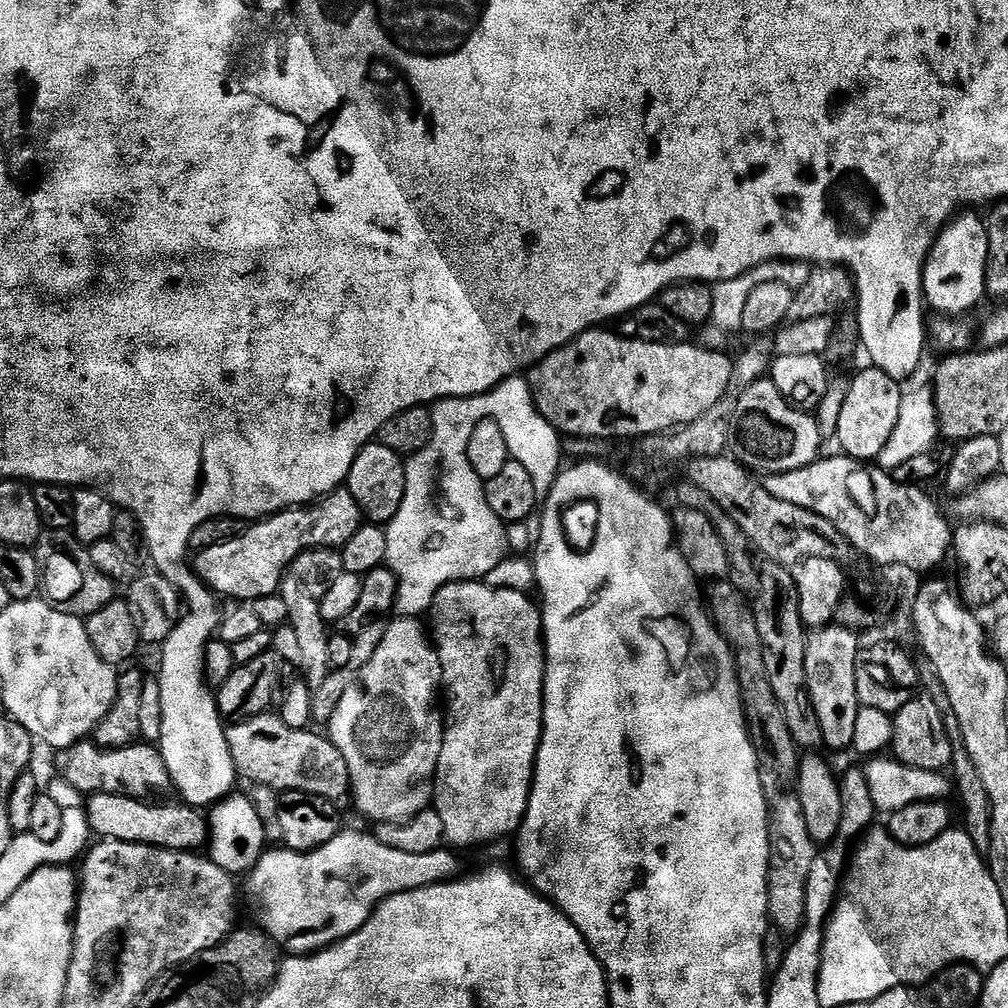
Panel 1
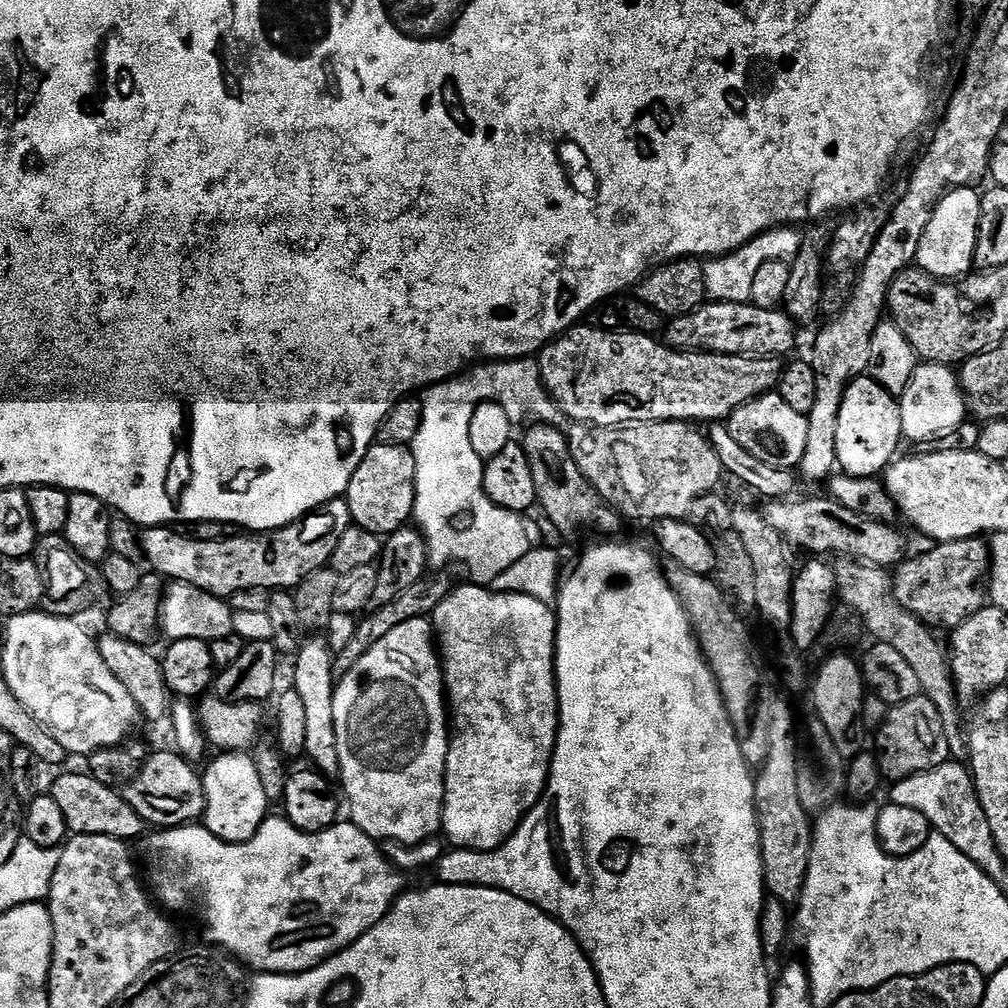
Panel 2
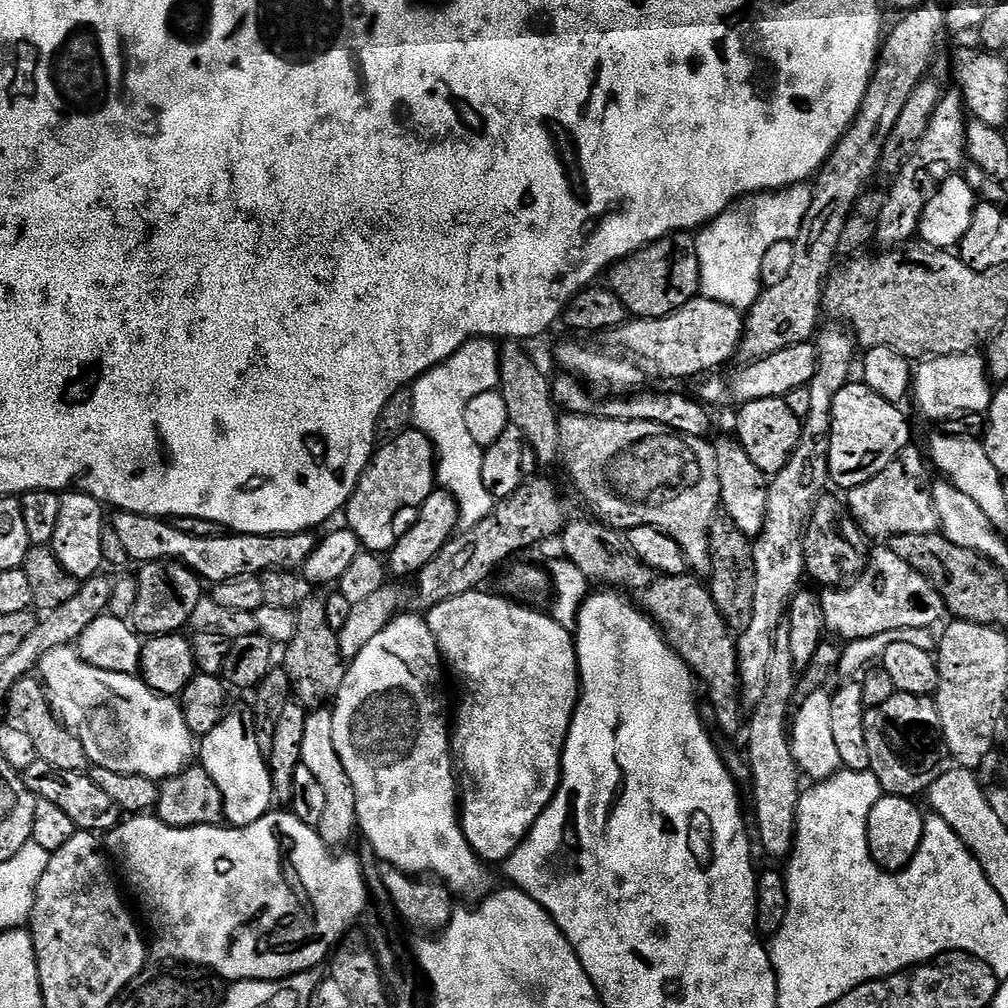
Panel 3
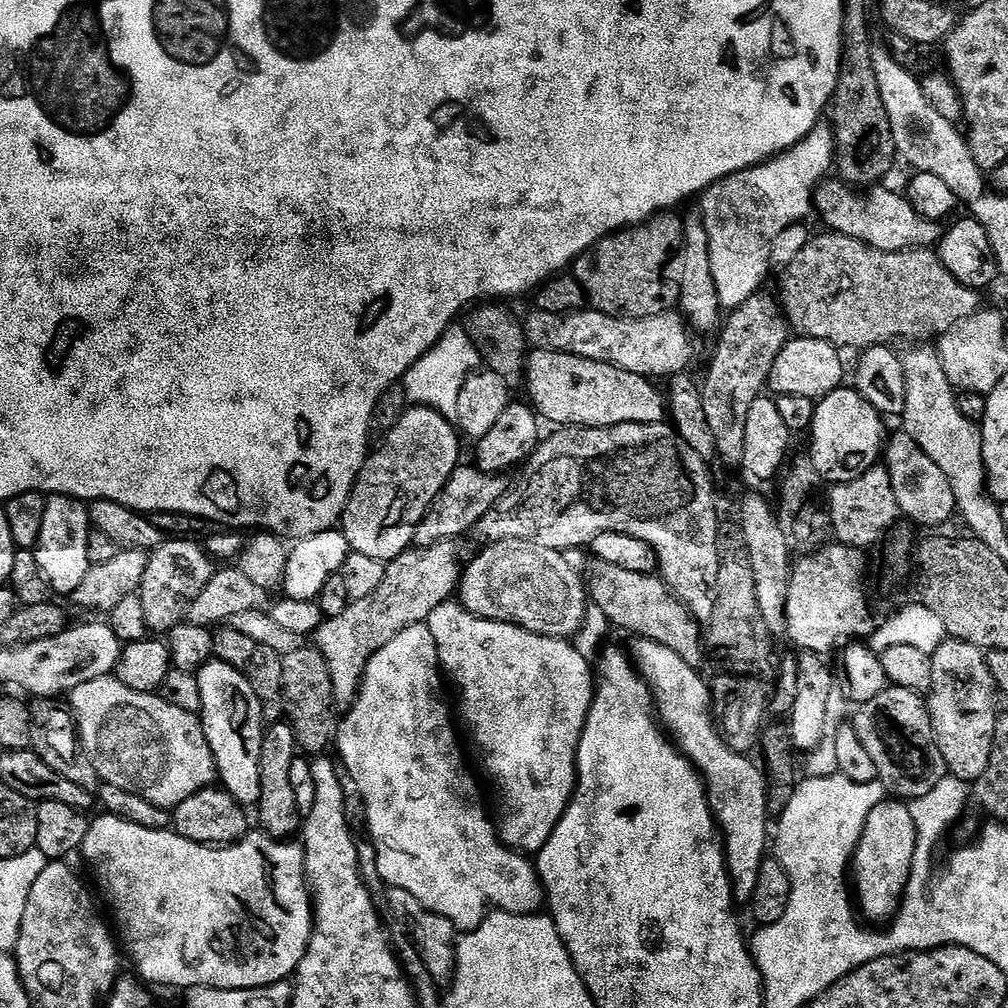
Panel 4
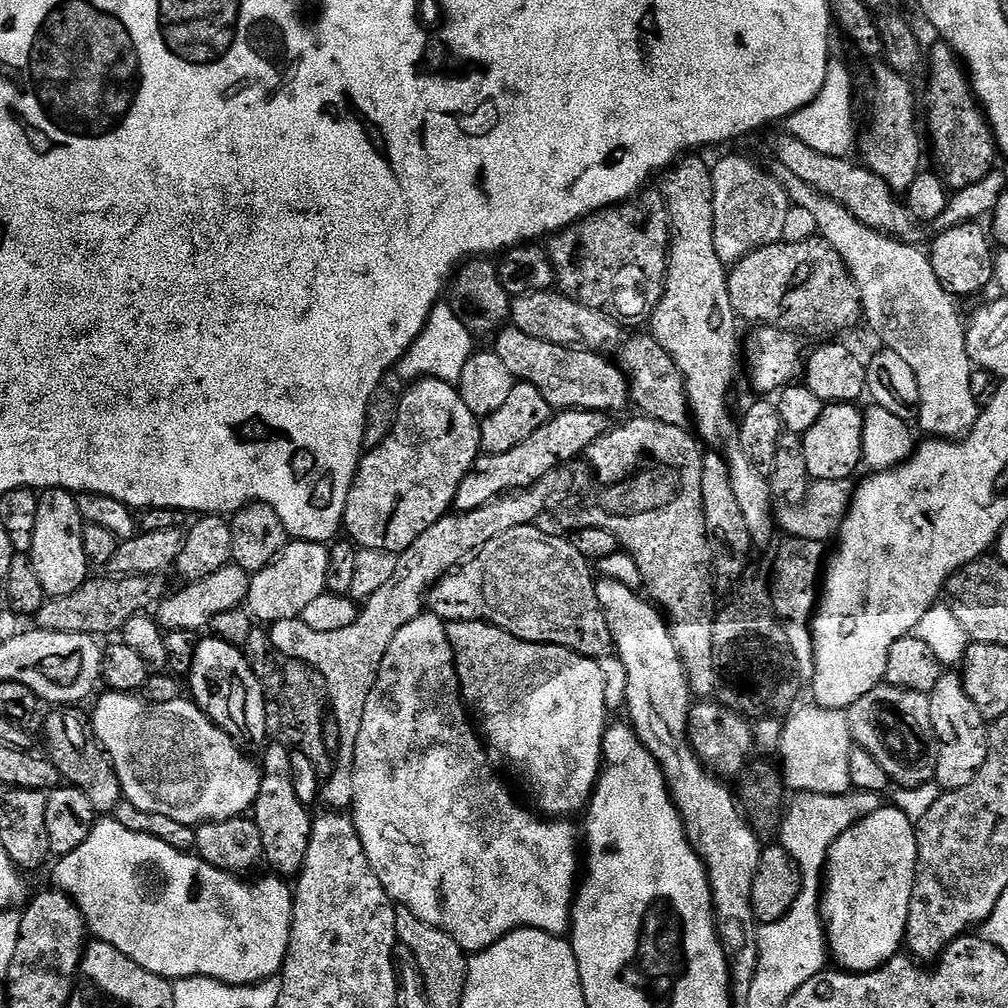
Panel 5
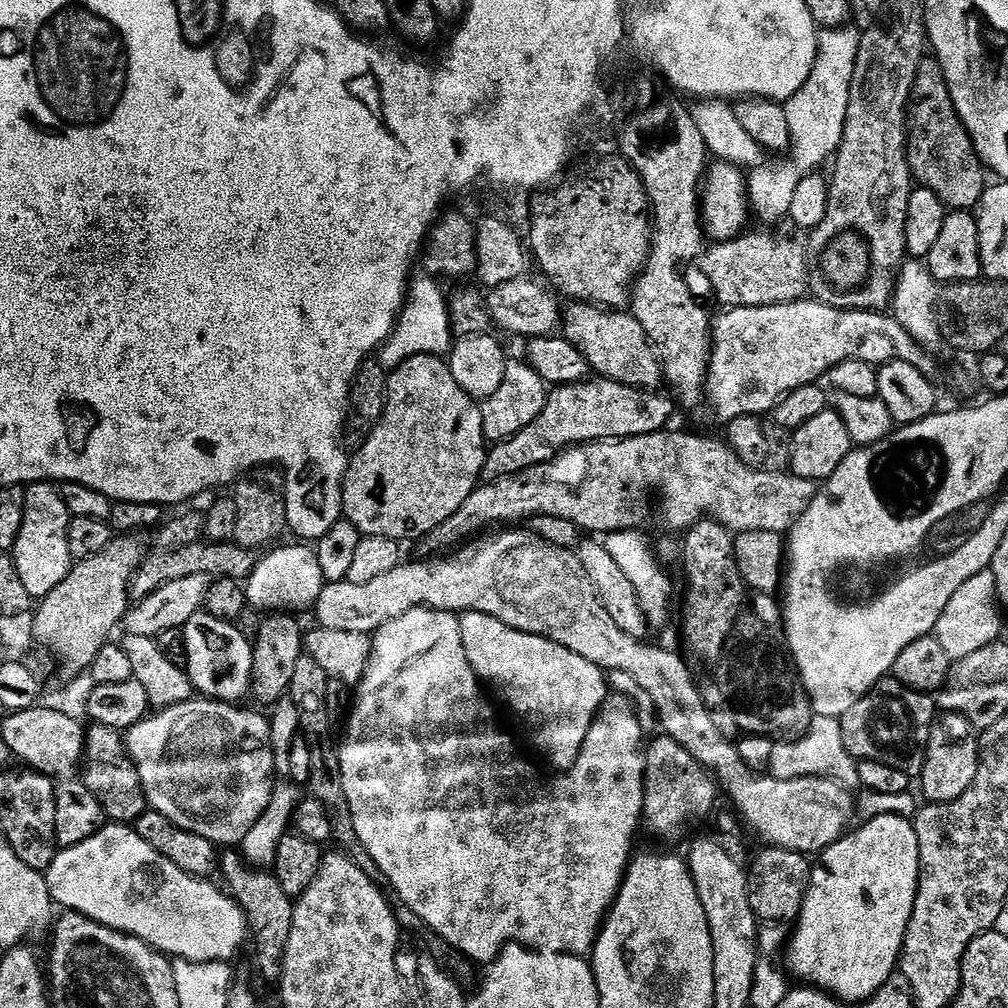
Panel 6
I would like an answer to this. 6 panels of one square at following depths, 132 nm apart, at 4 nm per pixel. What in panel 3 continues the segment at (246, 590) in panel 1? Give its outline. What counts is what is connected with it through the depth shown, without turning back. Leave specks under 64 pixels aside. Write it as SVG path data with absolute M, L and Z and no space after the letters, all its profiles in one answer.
M113 511L110 526L118 534L129 561L140 560L141 565L156 560L175 560L188 565L201 581L215 586L227 580L256 578L273 570L300 570L314 554L318 543L315 531L294 532L290 536L250 536L247 534L221 534L210 538L194 538L182 534L171 523L155 516L133 512Z

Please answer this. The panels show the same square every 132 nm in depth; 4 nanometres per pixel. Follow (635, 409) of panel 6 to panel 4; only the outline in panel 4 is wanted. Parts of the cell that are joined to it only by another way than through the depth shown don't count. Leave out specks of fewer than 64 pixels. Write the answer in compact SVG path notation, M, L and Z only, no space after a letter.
M461 466L454 470L454 474L446 482L446 486L438 494L438 498L424 515L424 520L416 527L415 547L429 548L443 540L456 540L479 525L481 518L490 514L496 504L508 493L510 484L500 474L481 472L475 466Z

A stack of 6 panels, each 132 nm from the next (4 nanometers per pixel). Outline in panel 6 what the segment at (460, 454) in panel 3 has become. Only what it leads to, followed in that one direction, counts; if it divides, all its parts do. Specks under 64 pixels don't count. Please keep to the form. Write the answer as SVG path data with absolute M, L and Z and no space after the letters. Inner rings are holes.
M420 274L411 281L406 303L400 310L396 327L388 335L388 340L378 350L378 362L386 370L402 366L415 356L447 357L452 351L454 337L450 326L448 301L443 292L441 281L427 274ZM420 276L420 277L419 277Z

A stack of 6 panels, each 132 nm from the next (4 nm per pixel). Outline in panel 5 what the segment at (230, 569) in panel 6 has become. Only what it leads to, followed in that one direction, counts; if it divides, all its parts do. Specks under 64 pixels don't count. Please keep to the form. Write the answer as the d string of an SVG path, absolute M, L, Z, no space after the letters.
M163 575L120 576L116 580L96 580L89 578L85 584L78 586L74 594L53 596L45 599L43 606L36 611L34 624L42 631L54 634L80 634L103 638L119 633L130 622L130 618L155 609L169 591Z

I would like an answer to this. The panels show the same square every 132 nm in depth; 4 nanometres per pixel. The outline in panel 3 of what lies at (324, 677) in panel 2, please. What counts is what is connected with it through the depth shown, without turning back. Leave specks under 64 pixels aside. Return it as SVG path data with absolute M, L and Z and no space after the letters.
M328 706L313 708L306 715L306 731L302 733L302 758L300 762L318 778L322 791L326 793L326 811L322 814L322 822L318 826L320 837L330 846L344 844L357 831L356 795L350 782L350 774L346 774L346 766L342 766L342 758L338 758L338 750L334 746L334 718Z

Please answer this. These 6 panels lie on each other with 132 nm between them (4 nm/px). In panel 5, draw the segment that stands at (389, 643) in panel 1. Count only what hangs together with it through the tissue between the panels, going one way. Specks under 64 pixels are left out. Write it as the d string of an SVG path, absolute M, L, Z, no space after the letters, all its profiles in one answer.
M421 614L418 618L414 618L414 622L406 622L406 626L402 626L398 630L398 634L394 634L394 642L390 642L390 650L386 650L386 658L382 658L378 682L374 682L374 690L370 690L370 699L366 702L366 714L362 714L362 730L358 733L358 746L356 747L356 757L354 758L354 798L352 799L350 815L355 823L356 833L359 834L362 846L366 850L366 858L370 862L374 874L378 874L378 882L382 882L382 886L388 891L388 897L399 905L399 907L405 908L406 910L414 910L414 914L418 914L418 918L422 918L422 922L430 922L430 926L434 926L438 930L450 934L450 938L454 938L454 942L458 942L458 946L462 946L465 953L468 954L483 952L491 944L498 942L503 936L519 928L537 928L555 936L564 936L572 926L572 906L576 899L578 873L582 868L581 853L576 853L576 844L578 848L577 825L575 828L571 824L573 821L568 818L545 818L535 811L529 810L527 812L522 805L516 804L515 798L508 793L507 786L496 777L495 770L488 765L487 755L489 756L489 753L486 751L485 741L482 739L481 733L474 727L473 721L470 719L469 709L466 707L464 698L460 694L460 679L456 673L456 659L452 653L450 638L448 637L448 624L431 614Z

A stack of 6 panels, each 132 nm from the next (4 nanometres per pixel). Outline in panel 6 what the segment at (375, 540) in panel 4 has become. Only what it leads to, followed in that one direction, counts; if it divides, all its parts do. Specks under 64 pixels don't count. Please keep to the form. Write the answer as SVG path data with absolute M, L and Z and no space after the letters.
M415 356L406 362L402 362L402 366L391 369L386 385L384 413L380 416L380 423L364 437L357 448L360 449L351 453L348 469L344 475L344 485L342 486L343 519L352 523L359 530L361 536L377 536L378 538L390 538L401 542L416 539L416 541L419 541L438 526L442 526L442 522L446 522L446 518L450 518L450 514L454 514L454 510L458 510L458 506L462 506L462 502L466 502L466 498L470 498L472 491L481 483L484 474L486 441L482 430L480 404L473 400L470 394L466 394L466 390L462 390L462 386L458 386L458 382L454 382L454 374L441 357Z

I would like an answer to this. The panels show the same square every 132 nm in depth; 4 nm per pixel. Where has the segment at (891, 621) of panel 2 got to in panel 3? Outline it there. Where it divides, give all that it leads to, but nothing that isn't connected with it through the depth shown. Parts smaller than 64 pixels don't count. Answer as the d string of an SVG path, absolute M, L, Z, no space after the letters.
M830 493L818 497L806 528L808 537L803 542L805 573L824 588L851 583L866 569L870 555L867 537L852 518L849 507Z

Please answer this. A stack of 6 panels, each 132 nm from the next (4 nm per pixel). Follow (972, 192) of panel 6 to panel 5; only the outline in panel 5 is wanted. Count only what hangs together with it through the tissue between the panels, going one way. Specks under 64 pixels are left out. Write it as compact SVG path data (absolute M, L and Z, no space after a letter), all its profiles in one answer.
M936 42L933 48L929 47L926 52L926 73L928 72L928 132L926 128L926 136L932 139L932 156L936 159L934 165L935 171L938 173L941 180L948 185L949 189L959 190L966 186L974 186L982 178L986 178L997 167L998 149L996 146L996 138L992 134L992 125L988 123L988 117L985 116L983 108L980 106L979 100L976 98L976 93L972 90L972 81L966 71L965 65L962 63L959 56L956 54L956 49L953 45L947 42Z

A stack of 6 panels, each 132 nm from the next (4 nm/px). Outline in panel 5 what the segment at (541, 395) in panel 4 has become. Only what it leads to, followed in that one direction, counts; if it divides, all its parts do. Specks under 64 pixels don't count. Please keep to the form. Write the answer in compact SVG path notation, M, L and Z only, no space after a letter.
M505 326L494 337L494 351L502 358L512 379L542 390L542 398L550 402L554 410L573 412L602 412L613 414L629 407L632 391L619 363L612 364L607 355L587 352L584 348L567 348L554 342L542 342L542 338L530 338L514 326Z

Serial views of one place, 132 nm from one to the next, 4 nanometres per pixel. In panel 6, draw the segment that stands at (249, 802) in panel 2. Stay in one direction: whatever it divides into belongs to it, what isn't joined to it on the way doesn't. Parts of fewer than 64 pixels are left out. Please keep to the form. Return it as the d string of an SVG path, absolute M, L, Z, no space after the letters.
M203 610L196 612L183 627L186 638L188 666L186 675L193 689L201 697L219 700L225 704L236 704L252 687L252 646L236 628L235 623L219 620Z

